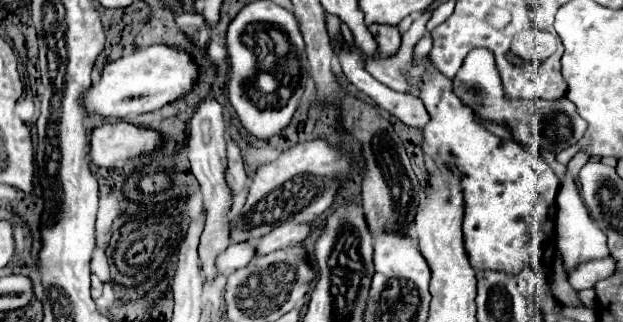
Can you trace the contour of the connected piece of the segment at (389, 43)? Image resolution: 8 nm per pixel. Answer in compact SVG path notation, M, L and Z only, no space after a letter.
M373 24L369 30L371 30L371 34L377 42L377 54L373 54L371 58L381 60L381 58L391 58L391 56L397 54L399 44L401 44L401 36L399 36L397 28L387 28L387 26Z

